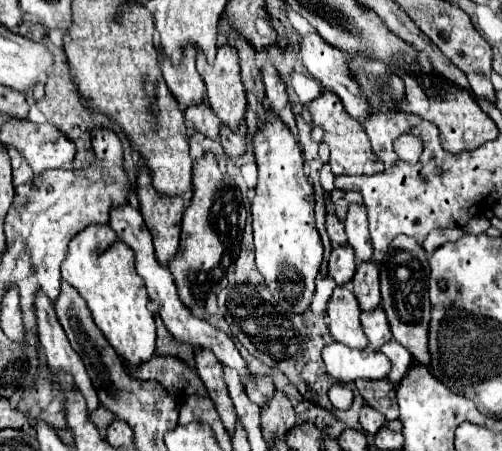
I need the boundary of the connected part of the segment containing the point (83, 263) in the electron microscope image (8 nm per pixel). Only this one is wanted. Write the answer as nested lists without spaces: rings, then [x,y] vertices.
[[[80,232],[68,246],[68,254],[62,262],[62,278],[72,284],[86,300],[94,324],[102,330],[116,354],[128,366],[140,366],[154,356],[156,350],[156,326],[154,316],[146,308],[148,294],[142,278],[134,268],[134,252],[128,244],[116,240],[108,250],[94,256],[94,250],[84,242]]]

